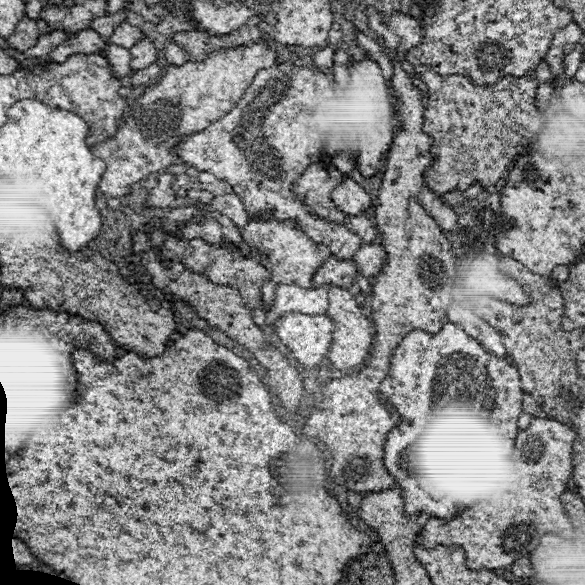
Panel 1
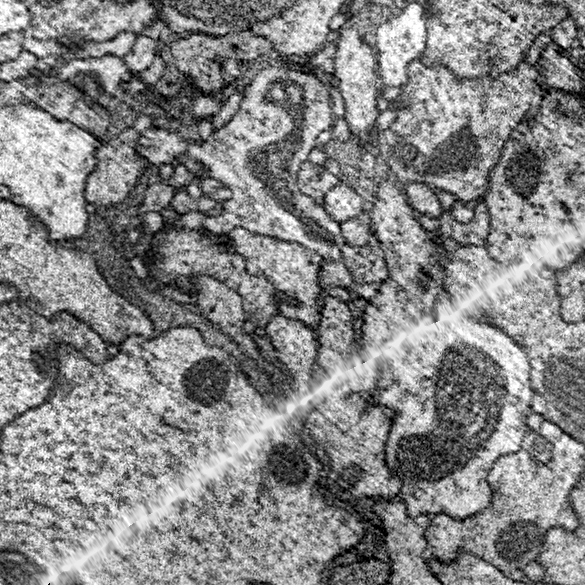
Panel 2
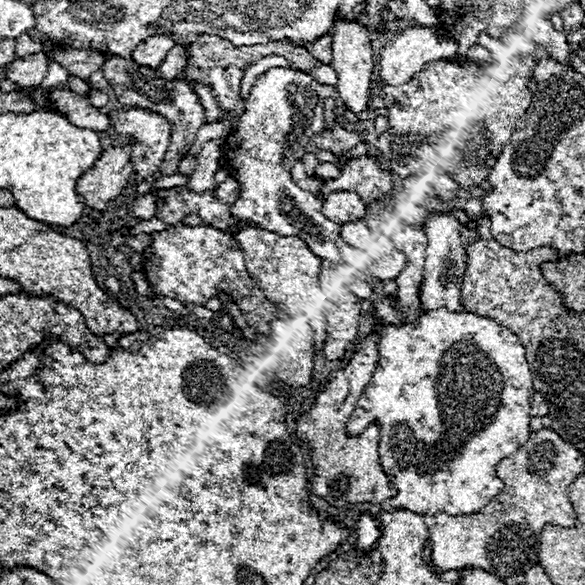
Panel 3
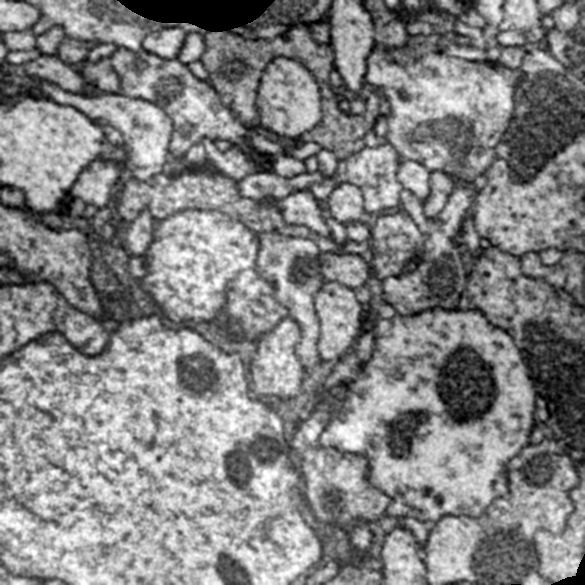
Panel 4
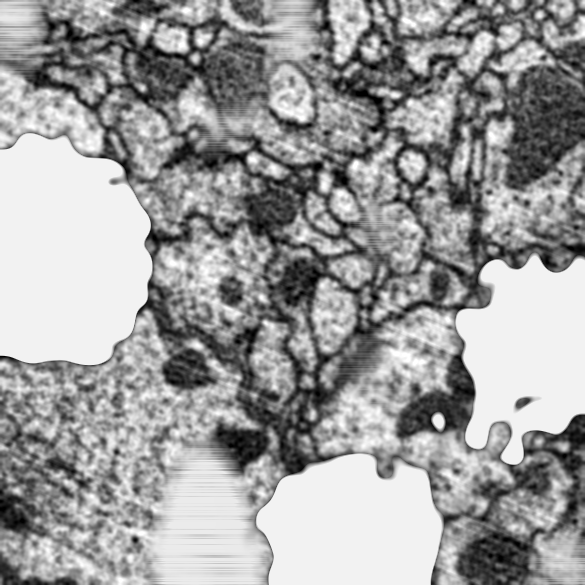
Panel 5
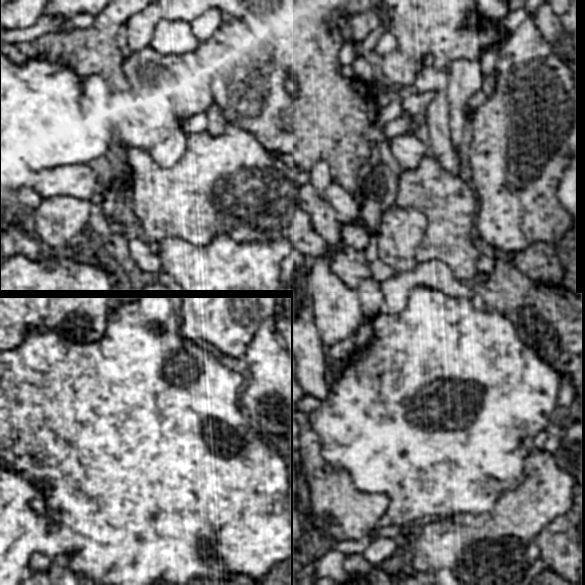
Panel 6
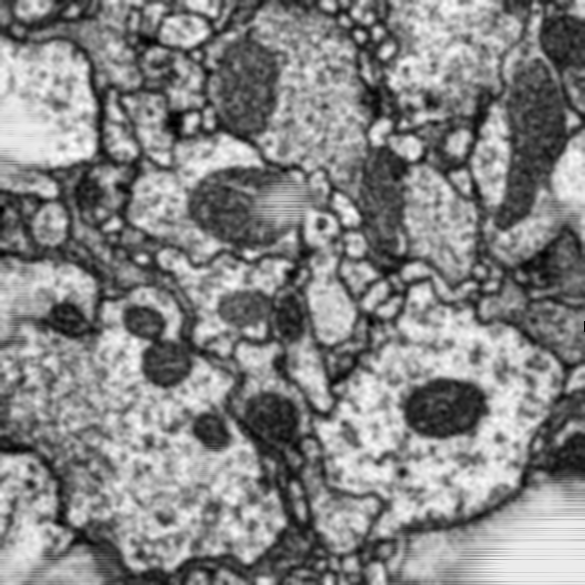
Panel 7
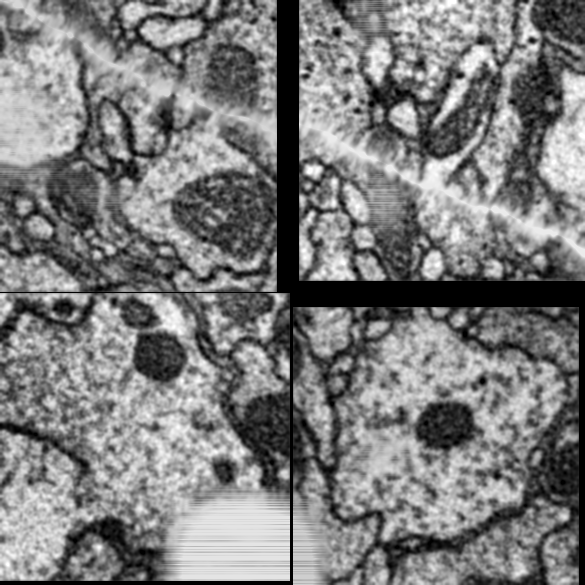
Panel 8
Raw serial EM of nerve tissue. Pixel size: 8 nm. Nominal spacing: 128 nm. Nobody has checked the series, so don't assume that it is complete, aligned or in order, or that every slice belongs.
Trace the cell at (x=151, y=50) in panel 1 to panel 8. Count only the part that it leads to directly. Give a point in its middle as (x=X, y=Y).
(x=162, y=33)

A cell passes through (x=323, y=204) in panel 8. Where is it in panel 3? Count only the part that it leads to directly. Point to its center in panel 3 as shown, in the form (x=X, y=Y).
(x=327, y=171)

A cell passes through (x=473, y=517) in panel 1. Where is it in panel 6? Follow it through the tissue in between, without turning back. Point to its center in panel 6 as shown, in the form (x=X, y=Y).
(x=483, y=555)

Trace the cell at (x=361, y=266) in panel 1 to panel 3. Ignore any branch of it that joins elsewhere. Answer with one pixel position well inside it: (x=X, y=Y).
(x=386, y=261)

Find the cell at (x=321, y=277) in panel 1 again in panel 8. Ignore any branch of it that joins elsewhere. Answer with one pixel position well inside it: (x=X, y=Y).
(x=367, y=264)

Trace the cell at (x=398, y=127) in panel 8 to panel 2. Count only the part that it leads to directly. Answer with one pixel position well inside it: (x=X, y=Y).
(x=421, y=197)

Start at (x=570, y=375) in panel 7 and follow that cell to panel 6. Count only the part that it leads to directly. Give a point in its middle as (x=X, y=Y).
(x=566, y=395)

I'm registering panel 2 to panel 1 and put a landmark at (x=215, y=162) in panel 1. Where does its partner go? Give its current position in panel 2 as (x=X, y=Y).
(x=209, y=166)

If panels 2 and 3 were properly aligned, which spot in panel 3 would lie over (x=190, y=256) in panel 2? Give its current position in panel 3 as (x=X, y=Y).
(x=193, y=257)

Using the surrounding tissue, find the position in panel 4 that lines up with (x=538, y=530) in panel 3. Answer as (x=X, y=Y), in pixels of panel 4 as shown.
(x=535, y=535)

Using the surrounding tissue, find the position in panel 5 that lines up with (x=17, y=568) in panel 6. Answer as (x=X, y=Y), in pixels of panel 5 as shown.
(x=13, y=567)

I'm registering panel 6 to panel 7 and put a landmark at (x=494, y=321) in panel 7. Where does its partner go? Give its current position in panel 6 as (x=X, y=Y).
(x=496, y=316)

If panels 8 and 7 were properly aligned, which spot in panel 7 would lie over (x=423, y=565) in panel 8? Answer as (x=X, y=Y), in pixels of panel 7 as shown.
(x=424, y=549)

